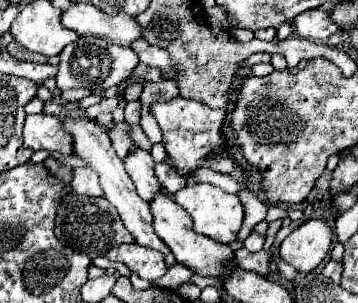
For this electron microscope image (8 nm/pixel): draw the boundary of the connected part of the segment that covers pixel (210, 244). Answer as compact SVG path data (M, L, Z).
M159 191L153 197L153 201L149 201L149 207L151 207L151 213L153 213L153 229L155 229L155 233L171 249L177 263L197 271L197 275L203 275L203 277L225 277L229 273L233 251L227 245L223 245L219 241L213 241L211 237L197 235L191 229L191 217L167 193Z

